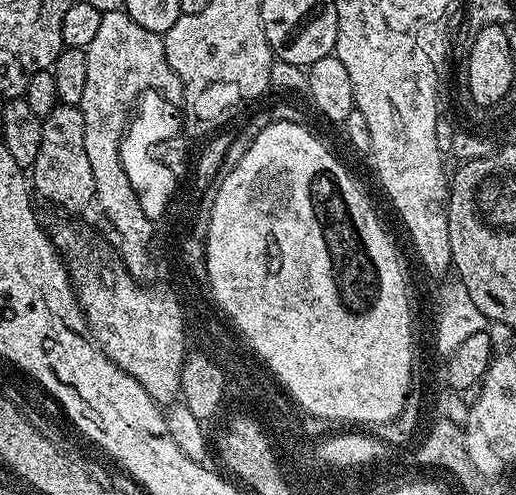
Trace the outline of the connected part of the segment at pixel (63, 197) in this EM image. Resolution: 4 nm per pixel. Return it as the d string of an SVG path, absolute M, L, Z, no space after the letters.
M61 103L51 114L41 120L43 141L39 141L39 157L35 157L35 165L31 168L31 187L49 203L62 207L65 211L81 211L88 203L94 202L95 177L91 177L91 160L87 158L87 145L83 137L83 113L80 106Z

